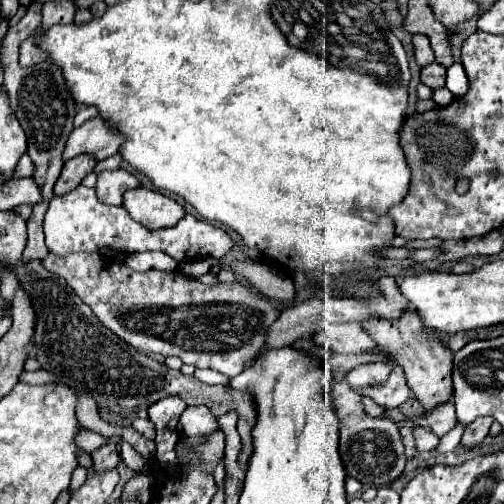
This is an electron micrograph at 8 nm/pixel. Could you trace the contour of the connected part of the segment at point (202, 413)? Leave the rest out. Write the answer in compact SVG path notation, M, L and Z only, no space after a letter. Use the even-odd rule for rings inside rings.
M188 406L178 422L178 432L182 436L202 436L202 434L210 434L218 428L216 418L212 416L212 412L206 406Z

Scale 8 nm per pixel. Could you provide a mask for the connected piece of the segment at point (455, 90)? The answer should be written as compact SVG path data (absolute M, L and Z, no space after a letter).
M460 62L452 64L448 68L448 74L446 74L446 88L454 94L454 96L464 96L468 92L468 76L462 68Z

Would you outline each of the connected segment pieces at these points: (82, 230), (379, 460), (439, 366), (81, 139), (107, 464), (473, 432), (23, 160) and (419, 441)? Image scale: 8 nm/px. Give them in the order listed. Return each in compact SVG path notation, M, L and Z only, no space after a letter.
M78 186L66 196L54 196L44 214L44 234L46 246L50 252L58 256L66 256L72 252L98 252L100 248L116 248L124 252L152 252L160 250L172 256L176 262L194 260L194 258L222 258L230 248L232 240L222 230L208 222L196 220L192 214L186 214L176 226L164 230L146 230L142 224L134 224L132 216L126 214L124 206L108 206L96 198L94 188Z
M340 380L332 386L332 402L336 404L340 416L340 456L346 466L348 476L360 480L364 486L388 486L394 482L406 466L406 450L400 438L400 428L394 420L378 416L372 418L364 412L364 396L354 392L346 380Z
M408 310L400 320L372 318L368 322L362 322L362 328L384 352L388 352L404 368L408 386L426 410L434 410L436 406L452 398L452 352L436 336L430 336L430 332L422 330L418 314Z
M96 116L72 130L64 148L64 160L70 160L78 154L92 154L96 160L104 160L116 154L122 144L124 138L120 138L112 126L104 124L104 118Z
M106 444L98 450L92 452L92 460L94 460L94 470L100 472L108 472L114 470L120 462L120 452L116 450L116 444Z
M480 416L480 418L476 418L472 424L468 424L466 426L466 430L464 430L464 436L462 436L462 444L456 448L456 452L460 454L460 452L466 452L466 450L470 450L474 444L480 444L484 438L486 438L486 434L488 434L488 428L492 426L492 422L494 422L494 418L492 416Z
M25 153L20 158L15 168L14 176L16 176L16 178L30 178L30 176L34 174L34 169L35 168L30 157Z
M416 428L416 430L412 430L412 436L414 436L414 440L416 440L416 448L418 450L434 450L436 448L436 444L438 444L438 436L436 434L432 434L430 430L424 430L424 428Z

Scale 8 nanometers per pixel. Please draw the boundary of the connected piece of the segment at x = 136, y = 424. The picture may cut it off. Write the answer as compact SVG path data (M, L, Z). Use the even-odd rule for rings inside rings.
M136 417L132 422L131 426L142 434L146 439L154 441L156 438L155 426L149 419L141 419Z

